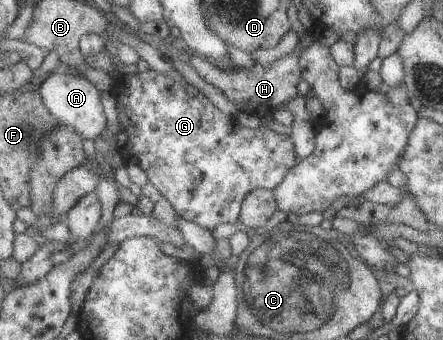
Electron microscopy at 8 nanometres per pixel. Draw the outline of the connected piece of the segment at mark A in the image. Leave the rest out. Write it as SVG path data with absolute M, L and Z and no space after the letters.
M56 70L36 84L36 87L43 98L44 104L60 121L60 124L67 126L71 130L75 130L85 140L95 141L101 137L108 123L105 110L103 110L101 91L84 75L75 76L75 74L67 74L65 71Z

